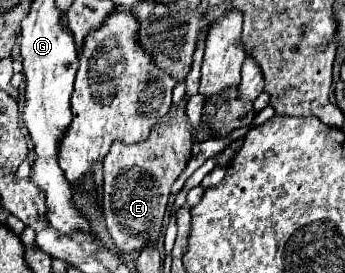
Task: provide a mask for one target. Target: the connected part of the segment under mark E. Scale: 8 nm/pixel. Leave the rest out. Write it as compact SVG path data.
M185 104L171 108L153 126L147 140L139 144L113 144L103 160L103 216L107 230L121 252L157 244L163 236L163 218L167 214L173 182L185 170L191 158L191 130L185 122Z

